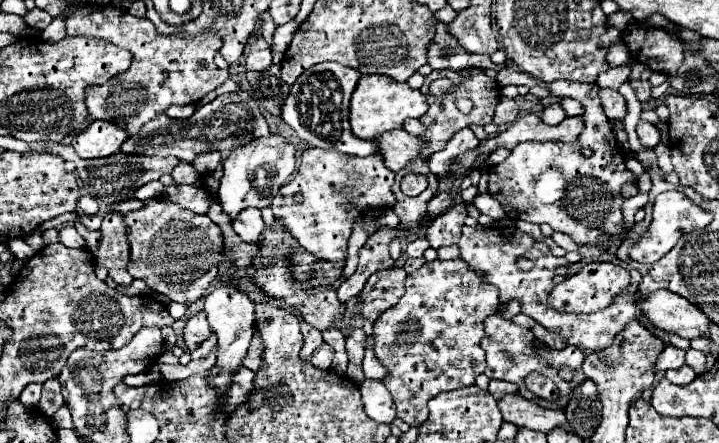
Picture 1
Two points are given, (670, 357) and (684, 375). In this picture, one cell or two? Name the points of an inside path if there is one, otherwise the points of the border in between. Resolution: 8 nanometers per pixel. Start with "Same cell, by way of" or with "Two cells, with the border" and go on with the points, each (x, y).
Two cells, with the border (664, 373), (668, 371), (668, 369), (679, 369), (680, 367), (682, 367), (682, 365), (685, 364)

